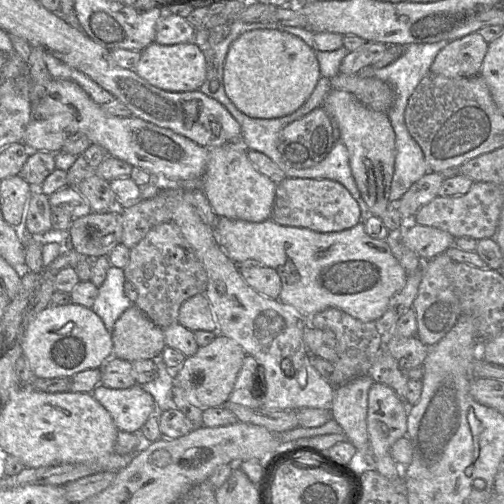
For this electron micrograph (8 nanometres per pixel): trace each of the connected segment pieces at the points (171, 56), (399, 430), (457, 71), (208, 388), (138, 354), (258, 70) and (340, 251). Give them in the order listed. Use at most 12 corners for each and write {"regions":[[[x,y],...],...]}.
{"regions":[[[193,42],[141,51],[135,72],[169,92],[199,90],[206,60]],[[388,385],[368,392],[367,432],[375,470],[406,493],[390,454],[407,434],[408,406]],[[478,32],[450,41],[430,72],[480,76],[488,46]],[[217,335],[186,357],[174,386],[203,409],[229,401],[246,357]],[[135,305],[115,322],[112,357],[157,359],[164,330]],[[300,38],[232,42],[225,93],[251,118],[301,107],[321,74]],[[219,217],[237,265],[275,269],[305,320],[377,321],[408,277],[363,221],[320,233]]]}

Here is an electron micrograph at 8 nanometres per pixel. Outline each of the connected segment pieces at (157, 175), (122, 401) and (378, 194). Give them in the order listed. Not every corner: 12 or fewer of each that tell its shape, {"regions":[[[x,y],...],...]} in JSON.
{"regions":[[[52,79],[32,119],[57,120],[154,183],[199,179],[208,149],[142,119],[107,115]],[[136,384],[93,397],[118,431],[139,433],[158,409]],[[352,93],[322,107],[338,125],[370,214],[389,205],[395,133]]]}

